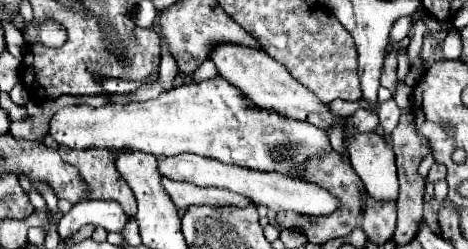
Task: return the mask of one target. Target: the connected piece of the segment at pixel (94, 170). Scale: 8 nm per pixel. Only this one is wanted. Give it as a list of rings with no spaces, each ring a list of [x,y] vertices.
[[[59,147],[59,155],[65,163],[79,169],[81,179],[89,189],[89,199],[111,199],[117,201],[123,211],[133,217],[137,203],[127,181],[115,167],[115,155],[121,149],[71,149]]]

